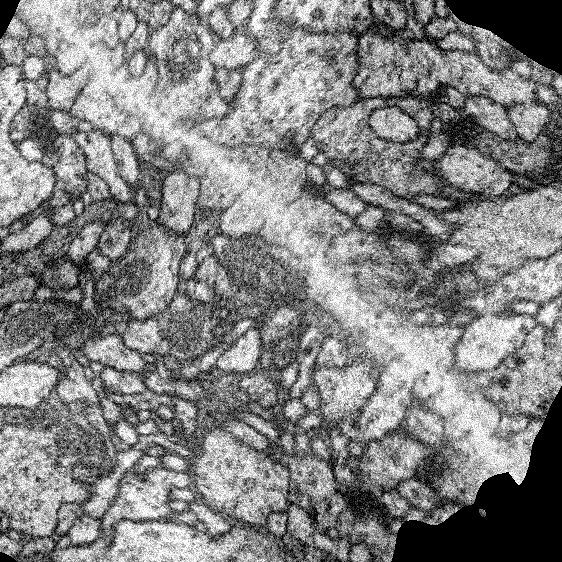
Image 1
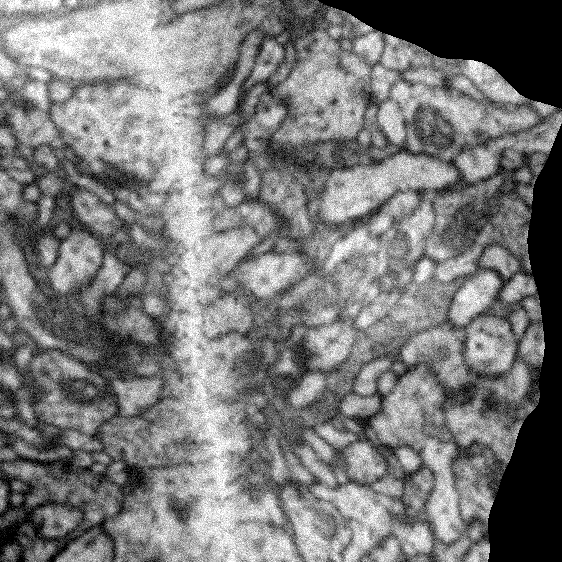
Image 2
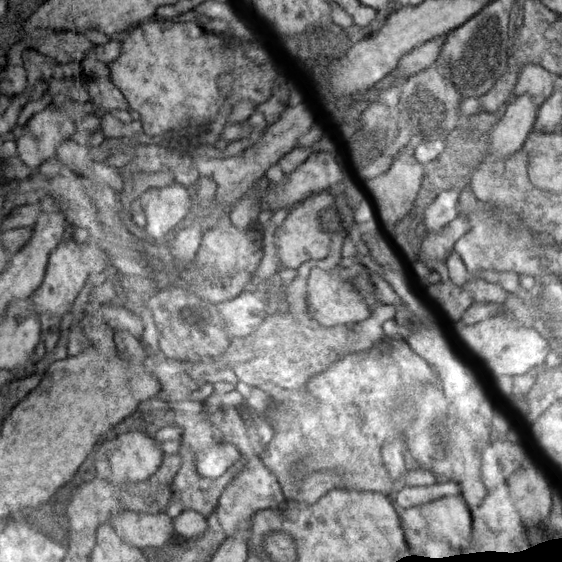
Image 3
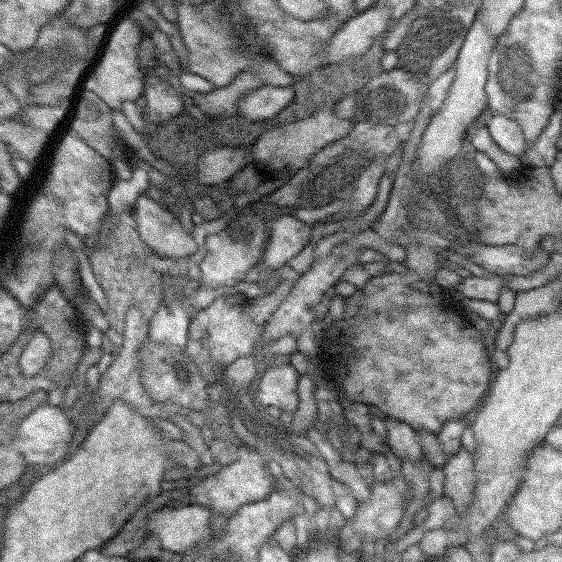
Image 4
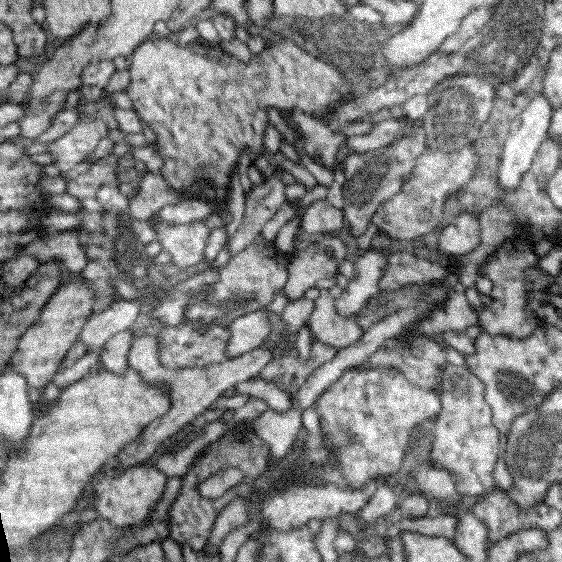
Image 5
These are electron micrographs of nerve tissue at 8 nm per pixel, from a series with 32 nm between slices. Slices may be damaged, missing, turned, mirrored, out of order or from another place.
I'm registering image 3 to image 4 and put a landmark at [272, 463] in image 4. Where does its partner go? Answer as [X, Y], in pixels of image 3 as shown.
[88, 238]

